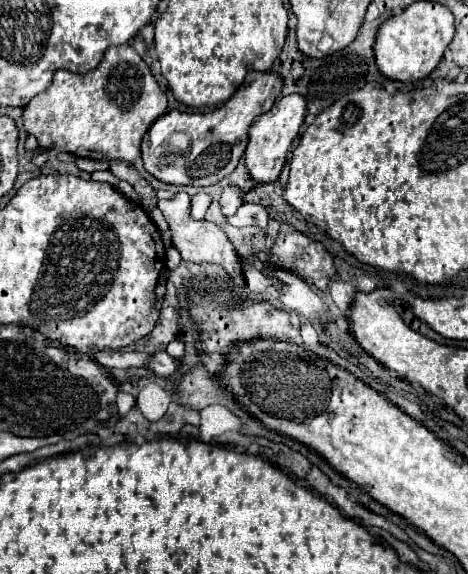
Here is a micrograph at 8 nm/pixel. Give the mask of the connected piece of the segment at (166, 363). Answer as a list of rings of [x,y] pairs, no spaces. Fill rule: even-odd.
[[[158,350],[144,368],[152,370],[156,376],[166,376],[168,378],[168,376],[174,376],[174,372],[176,372],[176,360],[170,358],[166,352]]]

